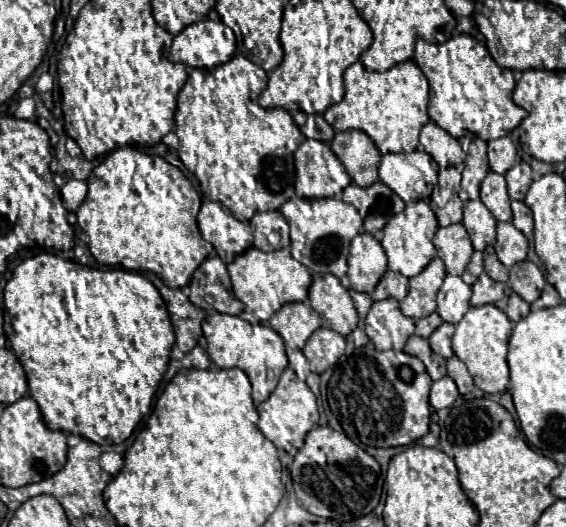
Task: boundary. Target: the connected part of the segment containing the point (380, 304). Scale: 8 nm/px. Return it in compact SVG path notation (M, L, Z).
M396 299L374 301L366 317L366 335L376 349L402 351L406 339L414 333L414 319L402 315Z

